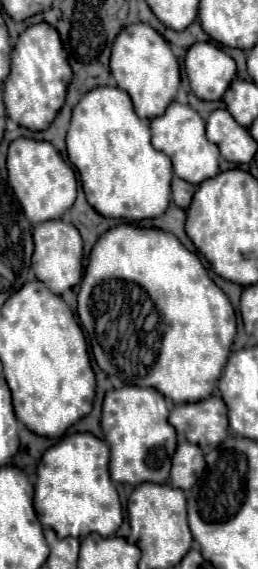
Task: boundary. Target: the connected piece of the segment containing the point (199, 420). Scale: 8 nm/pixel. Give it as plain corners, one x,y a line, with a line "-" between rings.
217,396
177,404
169,414
169,422
177,430
179,440
191,440
203,448
225,440
229,430
227,406

